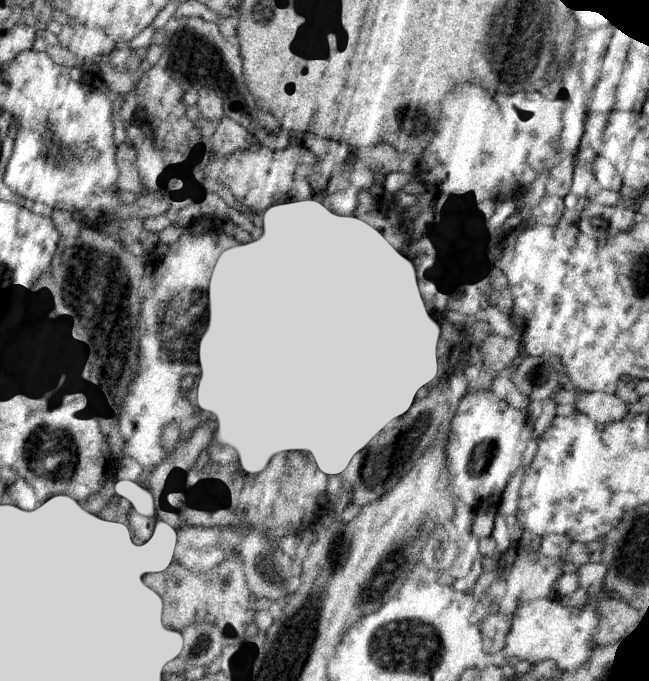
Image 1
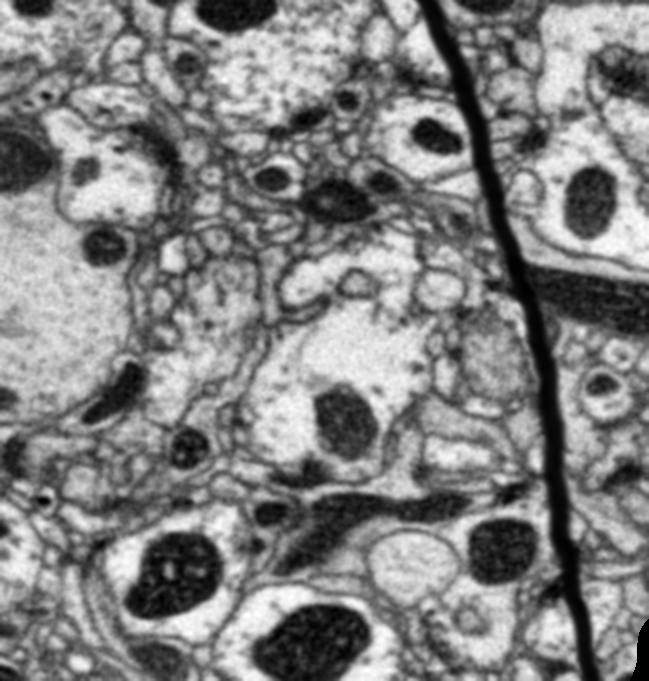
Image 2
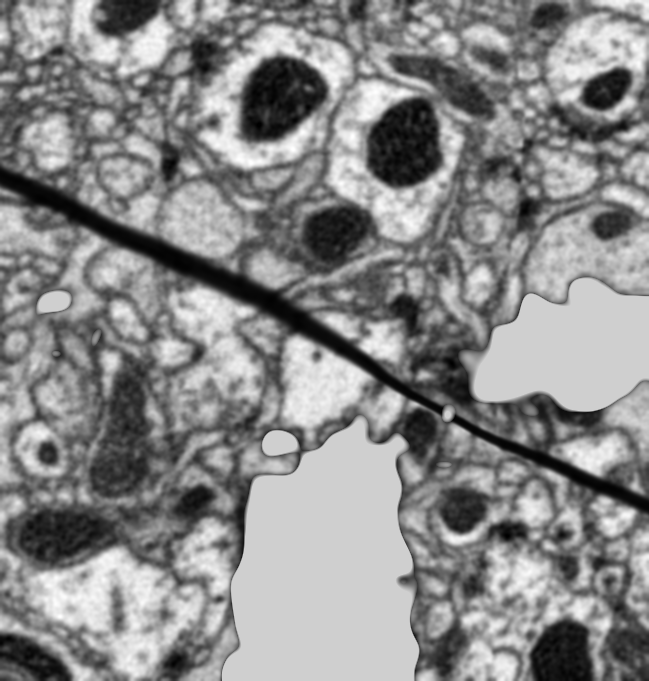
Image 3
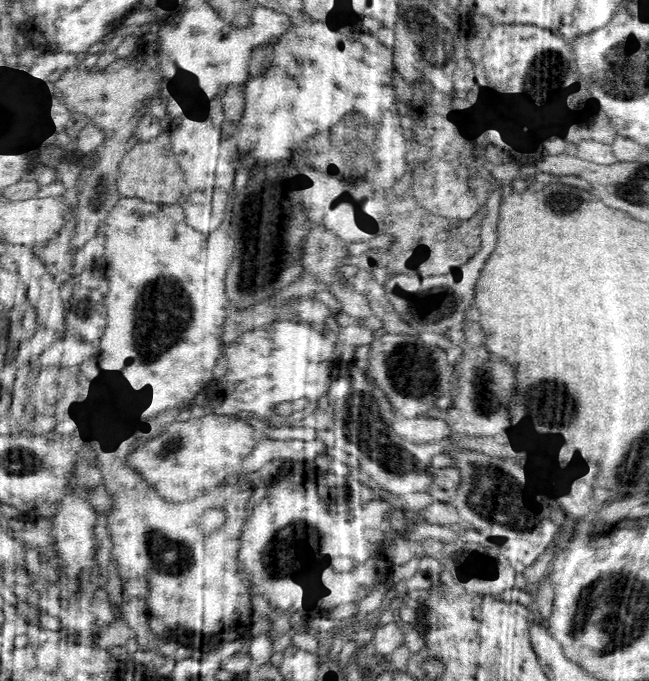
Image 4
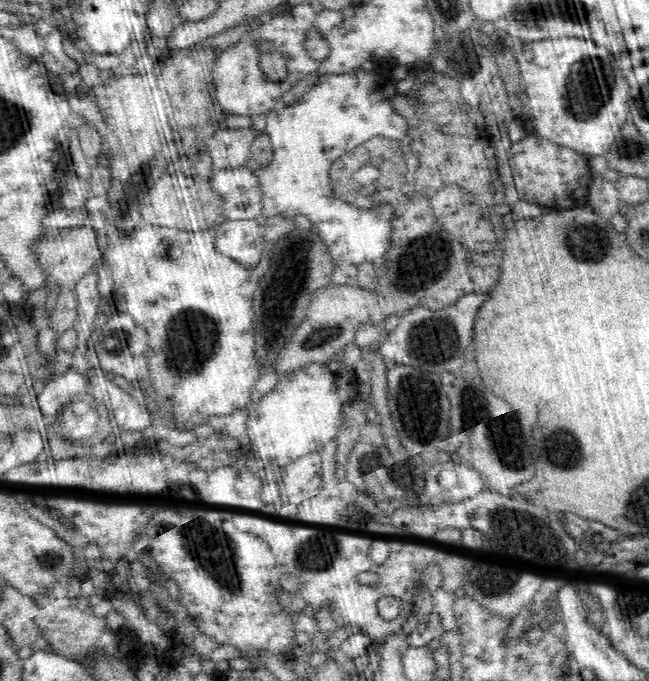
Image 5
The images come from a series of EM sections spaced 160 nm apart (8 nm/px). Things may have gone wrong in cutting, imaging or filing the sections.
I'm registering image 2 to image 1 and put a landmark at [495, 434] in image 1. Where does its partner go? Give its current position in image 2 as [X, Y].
[418, 127]

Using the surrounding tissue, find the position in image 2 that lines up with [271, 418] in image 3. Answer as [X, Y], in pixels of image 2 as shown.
[436, 323]

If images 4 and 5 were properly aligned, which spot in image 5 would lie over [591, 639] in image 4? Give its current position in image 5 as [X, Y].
[646, 628]

